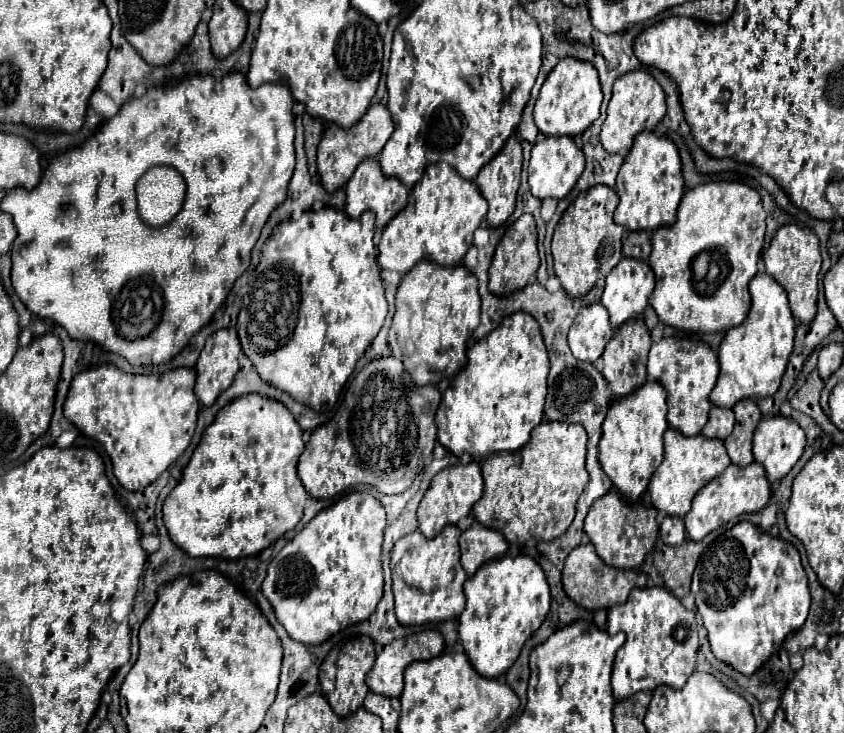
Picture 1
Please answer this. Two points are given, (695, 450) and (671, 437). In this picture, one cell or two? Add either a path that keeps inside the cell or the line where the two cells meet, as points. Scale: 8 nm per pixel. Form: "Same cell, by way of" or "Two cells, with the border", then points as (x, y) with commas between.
Same cell, by way of (682, 446)

